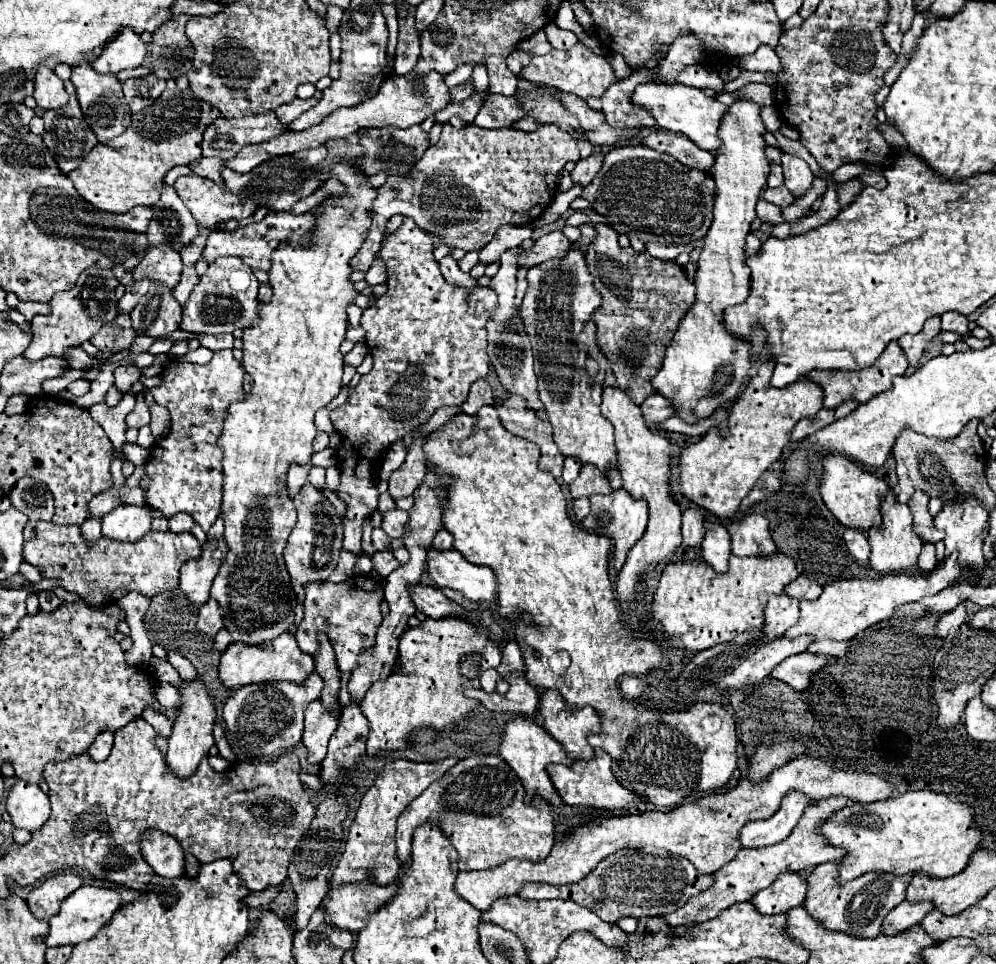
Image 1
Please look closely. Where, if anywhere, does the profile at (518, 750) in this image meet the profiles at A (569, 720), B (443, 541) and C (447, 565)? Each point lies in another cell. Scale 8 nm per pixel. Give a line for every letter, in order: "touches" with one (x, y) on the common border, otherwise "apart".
A: touches (557, 741)
B: apart
C: apart

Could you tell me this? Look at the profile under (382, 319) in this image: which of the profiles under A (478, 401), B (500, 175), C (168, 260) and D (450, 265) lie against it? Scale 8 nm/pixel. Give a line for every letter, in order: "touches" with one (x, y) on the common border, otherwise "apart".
A: touches (469, 390)
B: touches (417, 225)
C: apart
D: touches (452, 283)

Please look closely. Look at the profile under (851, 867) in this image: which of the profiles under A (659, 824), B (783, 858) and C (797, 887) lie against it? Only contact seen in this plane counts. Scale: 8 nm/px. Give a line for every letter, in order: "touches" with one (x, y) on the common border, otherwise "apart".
A: touches (872, 801)
B: touches (825, 836)
C: apart

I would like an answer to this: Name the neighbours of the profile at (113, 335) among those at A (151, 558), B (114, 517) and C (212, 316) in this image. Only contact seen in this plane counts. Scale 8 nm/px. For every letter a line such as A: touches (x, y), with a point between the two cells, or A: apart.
A: apart
B: apart
C: apart

